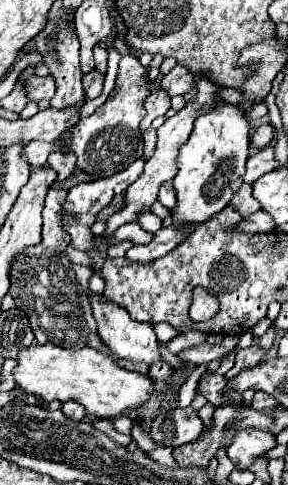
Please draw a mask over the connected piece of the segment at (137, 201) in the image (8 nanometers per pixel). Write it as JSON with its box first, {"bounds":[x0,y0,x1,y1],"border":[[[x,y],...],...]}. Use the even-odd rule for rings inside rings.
{"bounds":[98,76,220,250],"border":[[[198,76],[198,78],[194,80],[194,88],[198,90],[198,94],[196,94],[190,102],[186,102],[186,108],[182,108],[176,116],[168,118],[168,120],[158,128],[158,144],[156,144],[156,150],[154,150],[152,158],[146,160],[146,170],[144,170],[144,174],[142,174],[134,184],[130,184],[130,186],[126,188],[122,210],[114,212],[114,214],[106,220],[106,230],[104,230],[102,236],[98,236],[98,246],[100,246],[100,250],[102,250],[102,248],[108,248],[108,246],[112,244],[112,236],[114,236],[116,228],[120,228],[122,224],[136,222],[136,220],[140,218],[142,210],[150,210],[150,208],[152,208],[152,204],[154,204],[156,198],[158,198],[160,186],[162,186],[164,182],[174,180],[174,176],[176,176],[176,172],[178,172],[178,168],[176,168],[178,148],[188,140],[188,136],[190,136],[190,132],[192,132],[192,126],[194,126],[194,120],[196,120],[202,112],[210,112],[210,110],[220,102],[218,96],[216,96],[216,90],[218,90],[216,84],[208,84],[208,80],[202,80],[202,78]]]}

